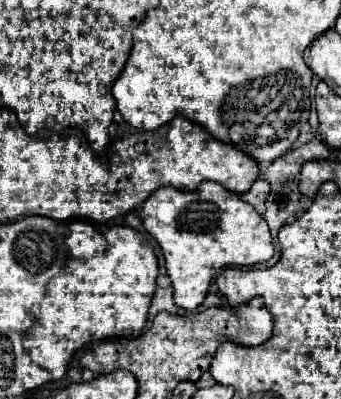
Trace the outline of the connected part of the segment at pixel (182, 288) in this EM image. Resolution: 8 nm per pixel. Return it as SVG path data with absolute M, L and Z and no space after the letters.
M203 181L195 191L157 189L143 203L141 219L163 251L175 303L189 311L203 303L211 279L221 267L263 263L275 253L267 221L249 203L241 201L237 193L215 181Z

